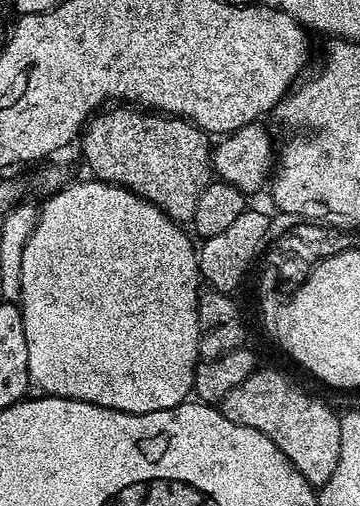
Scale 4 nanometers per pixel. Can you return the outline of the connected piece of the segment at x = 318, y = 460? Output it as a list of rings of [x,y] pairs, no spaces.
[[[265,366],[258,367],[247,379],[239,382],[231,394],[223,397],[219,407],[231,422],[267,434],[267,438],[287,454],[309,484],[323,485],[331,474],[335,474],[341,445],[341,416],[333,413],[323,401],[296,388],[283,373],[272,372]]]

